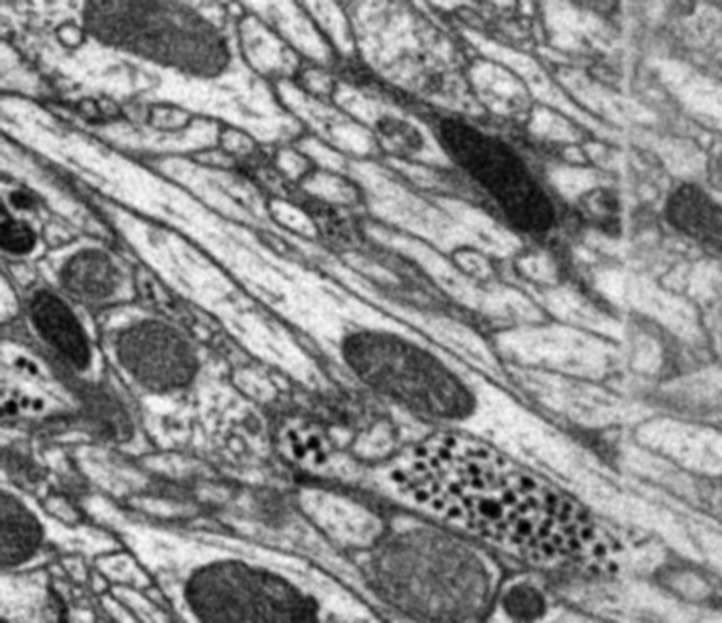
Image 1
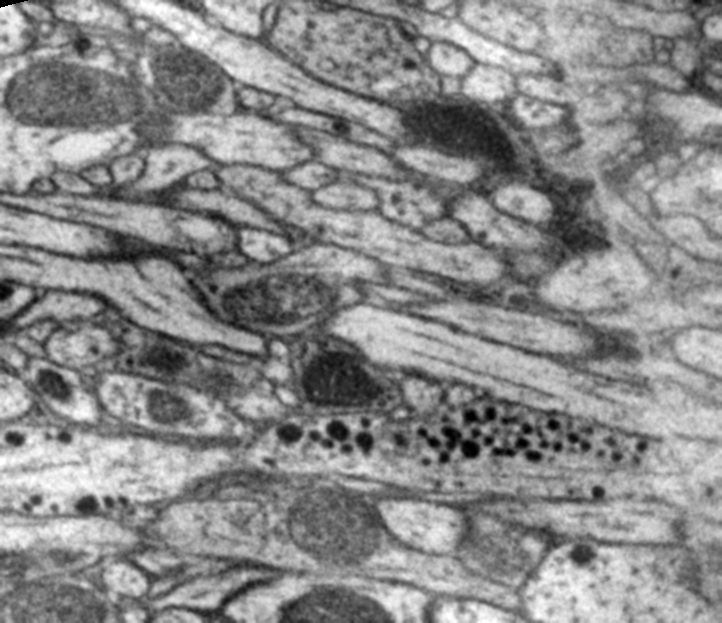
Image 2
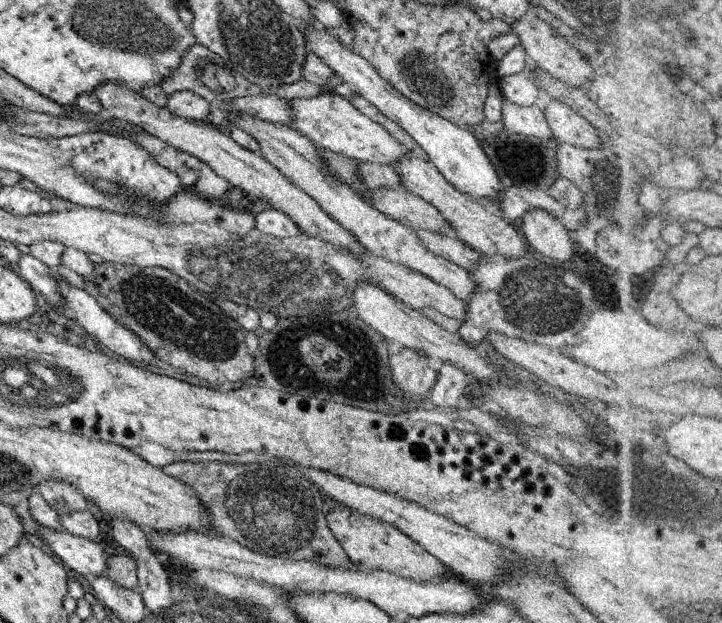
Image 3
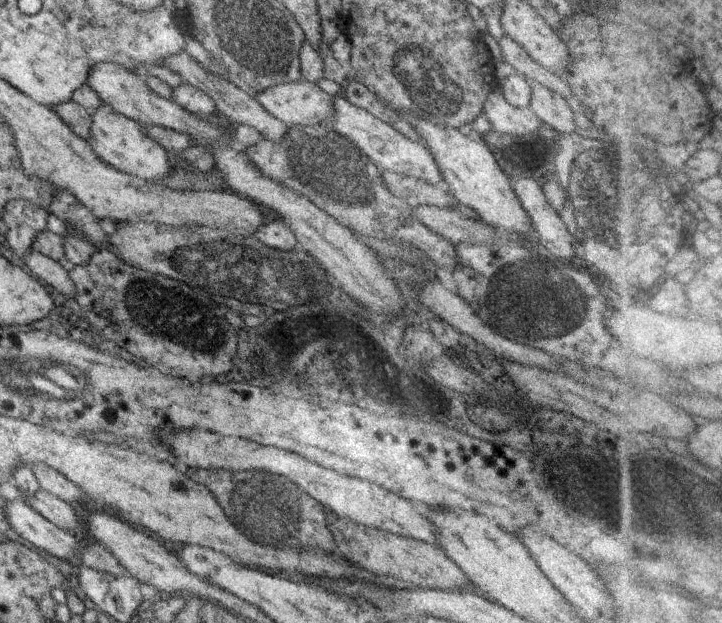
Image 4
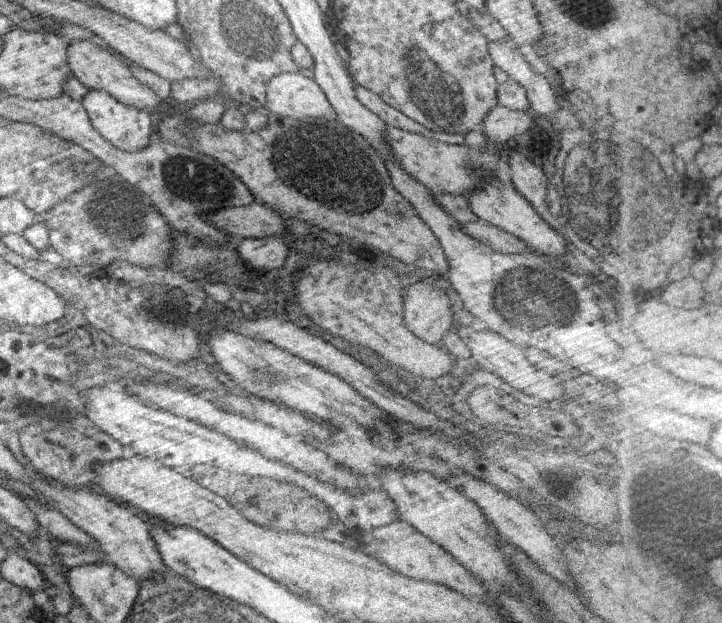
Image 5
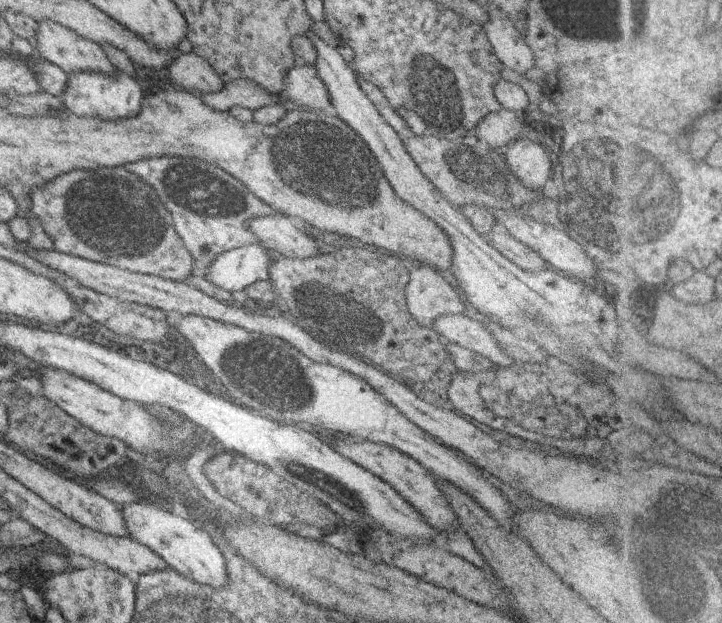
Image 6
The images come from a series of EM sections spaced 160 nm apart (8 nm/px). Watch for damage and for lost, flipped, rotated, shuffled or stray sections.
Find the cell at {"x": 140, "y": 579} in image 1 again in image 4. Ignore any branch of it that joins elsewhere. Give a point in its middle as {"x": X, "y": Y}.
{"x": 25, "y": 522}

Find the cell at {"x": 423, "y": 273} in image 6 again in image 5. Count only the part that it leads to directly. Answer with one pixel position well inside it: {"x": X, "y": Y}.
{"x": 427, "y": 313}

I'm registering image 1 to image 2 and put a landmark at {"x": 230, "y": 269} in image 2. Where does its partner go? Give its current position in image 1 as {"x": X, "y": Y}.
{"x": 246, "y": 236}

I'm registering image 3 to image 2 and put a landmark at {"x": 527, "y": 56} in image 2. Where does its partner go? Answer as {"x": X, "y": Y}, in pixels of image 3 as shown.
{"x": 589, "y": 110}

